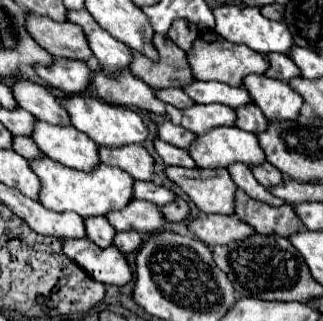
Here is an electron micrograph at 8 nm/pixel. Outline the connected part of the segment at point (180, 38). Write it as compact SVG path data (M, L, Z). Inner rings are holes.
M174 20L170 30L168 30L168 38L178 44L184 52L188 52L192 48L192 42L198 36L198 26L188 22L188 20Z

